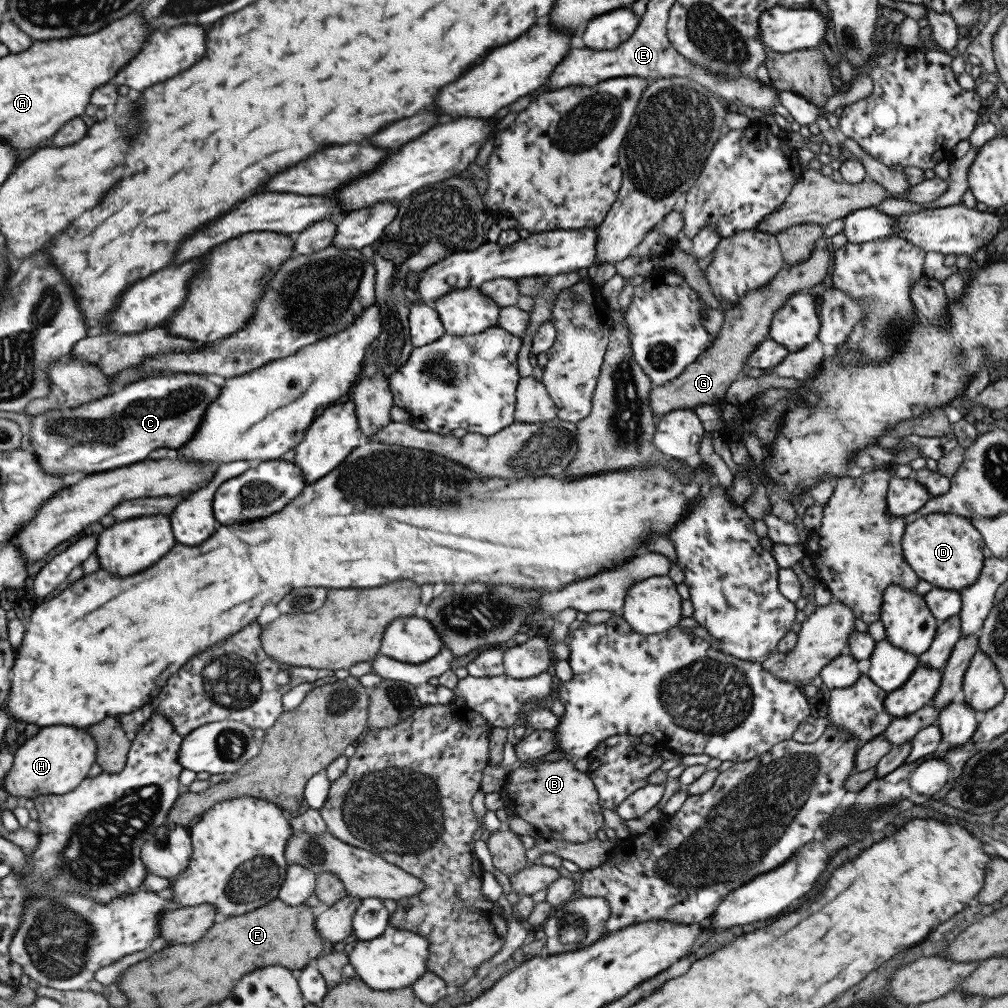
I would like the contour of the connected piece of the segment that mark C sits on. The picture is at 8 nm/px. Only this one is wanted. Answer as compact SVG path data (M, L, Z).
M172 373L134 381L119 387L110 396L81 407L48 409L43 414L30 415L30 446L44 472L54 476L68 476L76 472L87 475L114 470L142 462L156 448L169 448L173 454L198 430L207 406L221 391L220 380L201 373Z

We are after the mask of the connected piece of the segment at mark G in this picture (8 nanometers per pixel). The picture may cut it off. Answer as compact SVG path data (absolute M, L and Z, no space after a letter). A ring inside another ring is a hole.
M826 238L818 239L806 262L798 262L790 268L784 266L766 286L747 292L736 306L725 311L724 323L710 348L691 362L680 376L663 386L654 386L650 391L649 402L653 414L665 415L676 409L694 410L699 405L717 404L724 399L726 390L737 380L749 356L763 340L769 338L774 313L784 306L786 299L796 290L807 291L827 277L832 262L828 244Z

